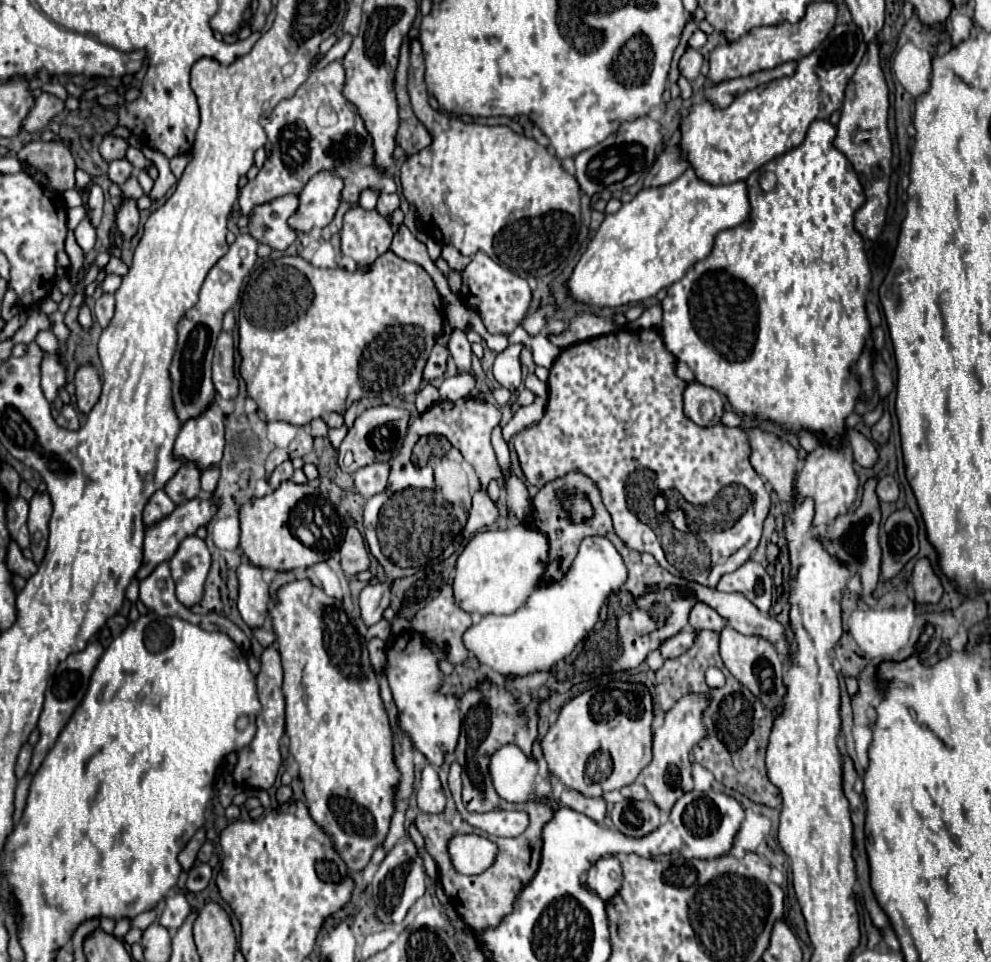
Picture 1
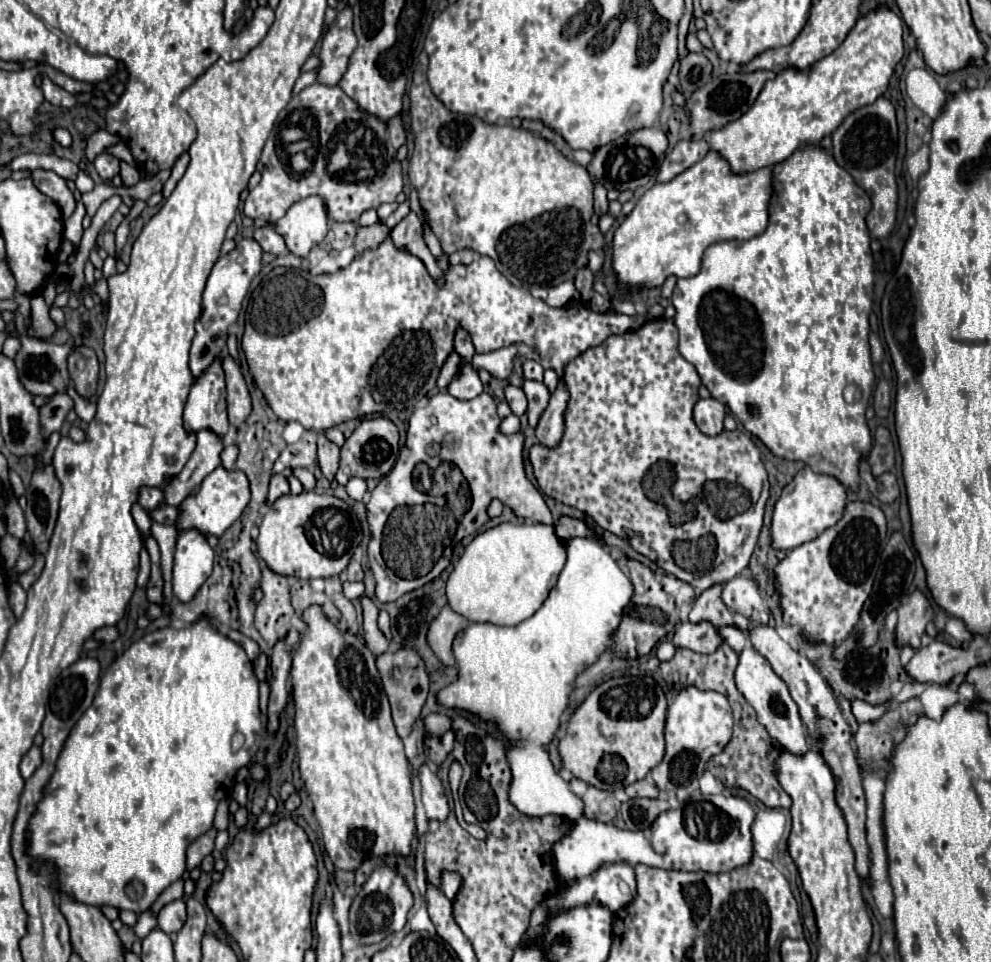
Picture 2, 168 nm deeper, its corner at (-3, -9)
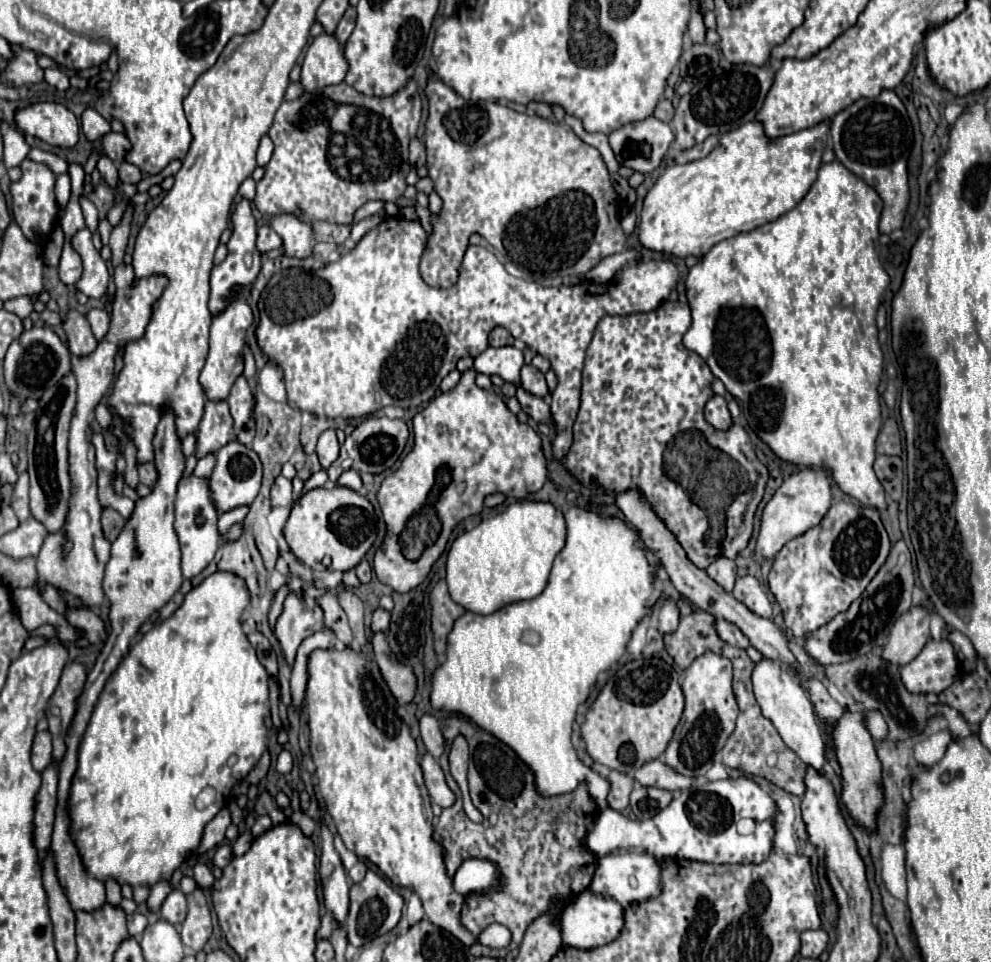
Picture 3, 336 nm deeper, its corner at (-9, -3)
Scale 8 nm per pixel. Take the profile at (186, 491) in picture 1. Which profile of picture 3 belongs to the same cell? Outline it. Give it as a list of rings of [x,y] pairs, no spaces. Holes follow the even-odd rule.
[[[207,400],[205,414],[197,428],[197,458],[203,458],[209,452],[217,452],[227,442],[235,440],[233,420],[225,400]]]

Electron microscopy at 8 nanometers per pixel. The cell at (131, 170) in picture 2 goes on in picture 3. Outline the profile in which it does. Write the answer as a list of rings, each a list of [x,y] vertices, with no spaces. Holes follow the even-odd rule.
[[[107,132],[103,138],[101,138],[101,146],[105,150],[105,154],[111,158],[111,160],[117,160],[121,162],[125,158],[125,152],[129,150],[129,140],[125,134],[121,132]]]

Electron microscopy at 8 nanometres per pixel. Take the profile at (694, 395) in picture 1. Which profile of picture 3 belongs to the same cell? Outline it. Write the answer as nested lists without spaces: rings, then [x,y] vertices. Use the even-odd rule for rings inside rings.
[[[713,396],[707,406],[705,406],[705,420],[717,428],[717,430],[727,430],[731,428],[733,420],[731,420],[731,414],[727,410],[727,402],[723,396]]]

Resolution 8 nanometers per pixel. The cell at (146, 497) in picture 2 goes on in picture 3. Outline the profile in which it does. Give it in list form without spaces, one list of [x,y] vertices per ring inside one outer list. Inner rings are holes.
[[[145,462],[145,464],[139,464],[139,480],[141,484],[147,484],[147,486],[153,486],[155,480],[157,480],[157,470],[151,462]]]

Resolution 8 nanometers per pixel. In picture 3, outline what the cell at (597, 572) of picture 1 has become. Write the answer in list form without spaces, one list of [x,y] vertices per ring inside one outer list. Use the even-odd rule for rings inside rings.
[[[573,506],[567,510],[565,514],[565,520],[567,520],[567,542],[563,546],[563,550],[557,554],[555,558],[555,564],[553,564],[553,570],[551,570],[551,578],[549,578],[549,584],[547,588],[533,600],[521,600],[521,602],[513,602],[513,604],[507,604],[503,608],[499,608],[497,612],[489,614],[489,616],[481,616],[481,614],[473,614],[473,612],[465,612],[461,614],[457,620],[455,620],[455,626],[451,628],[451,634],[447,636],[447,660],[435,668],[433,672],[433,680],[431,680],[431,706],[435,710],[445,710],[445,712],[461,712],[463,716],[471,718],[479,728],[487,730],[489,734],[495,734],[495,738],[499,738],[501,742],[505,742],[507,746],[511,746],[519,758],[535,772],[535,778],[537,778],[537,790],[543,794],[543,796],[559,796],[559,794],[567,794],[571,790],[575,790],[581,782],[587,784],[587,790],[589,794],[593,796],[593,800],[597,802],[599,808],[607,808],[607,794],[609,794],[609,782],[607,778],[599,776],[593,768],[585,766],[579,756],[577,756],[577,750],[573,748],[573,742],[571,742],[571,732],[573,732],[573,722],[575,722],[575,716],[577,716],[577,706],[583,704],[587,698],[589,698],[589,692],[597,680],[597,676],[605,670],[611,668],[611,664],[615,664],[625,648],[627,648],[627,642],[633,634],[633,630],[639,626],[639,622],[651,612],[651,606],[649,606],[649,598],[655,590],[655,576],[657,576],[657,568],[659,566],[653,566],[647,558],[647,552],[645,548],[637,546],[635,542],[639,540],[639,532],[635,528],[631,528],[629,524],[625,524],[621,518],[617,516],[601,516],[601,514],[595,514],[595,512],[589,512],[585,508],[579,508],[579,506]]]

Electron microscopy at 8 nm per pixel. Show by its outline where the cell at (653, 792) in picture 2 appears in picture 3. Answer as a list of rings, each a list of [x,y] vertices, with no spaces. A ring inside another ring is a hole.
[[[661,760],[645,762],[639,770],[635,770],[635,780],[643,786],[655,786],[655,788],[663,788],[669,792],[685,790],[693,784],[693,778],[675,774],[675,770],[671,770],[671,766],[667,766]]]

